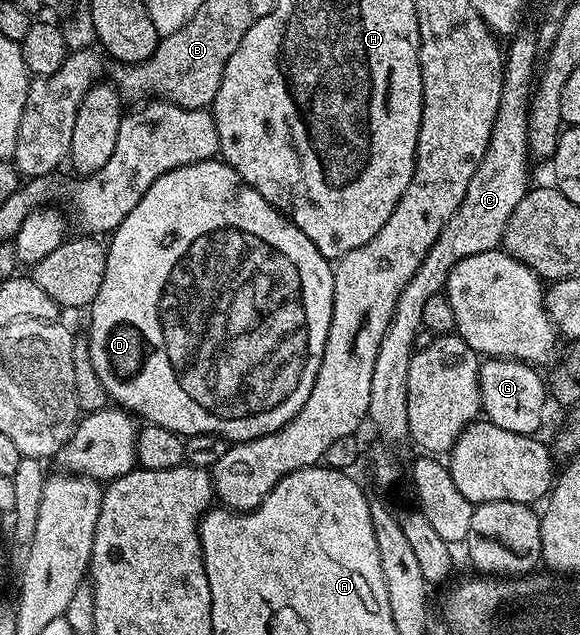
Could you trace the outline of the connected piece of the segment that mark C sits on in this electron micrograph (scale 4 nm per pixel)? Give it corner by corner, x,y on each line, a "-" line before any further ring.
518,33
508,43
503,55
503,89
499,97
499,113
495,113
495,125
491,125
491,141
487,141
487,153
483,153
483,161
479,161
479,169
475,169
471,185
467,185
467,197
463,197
451,221
443,225
443,233
439,233
435,245
431,245
419,269
415,269
411,281
407,281
407,285
399,293
395,313
387,325
387,333
383,333
383,341
379,341
379,353
375,353
375,369
371,372
371,405
367,419
370,424
373,422
377,426
377,431
383,438
390,439
385,440
390,444
397,443
400,439
409,439
407,369
418,346
417,334
422,334
423,331
423,304
430,297
444,292
451,269
455,269
455,265
459,265
463,257
475,257
475,253
487,253
501,247
507,221
511,221
515,205
523,201
526,191
531,187
527,125
531,86
539,67
537,39
533,35

